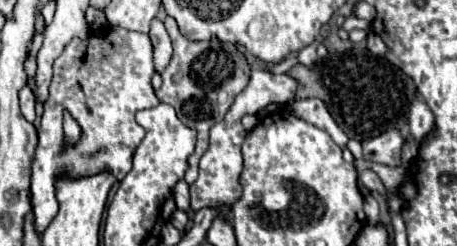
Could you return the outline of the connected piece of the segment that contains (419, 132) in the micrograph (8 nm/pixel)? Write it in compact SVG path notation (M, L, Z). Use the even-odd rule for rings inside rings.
M417 98L417 102L413 102L413 106L411 106L409 128L411 128L411 136L417 140L417 144L423 144L423 140L435 130L433 112L421 98Z

